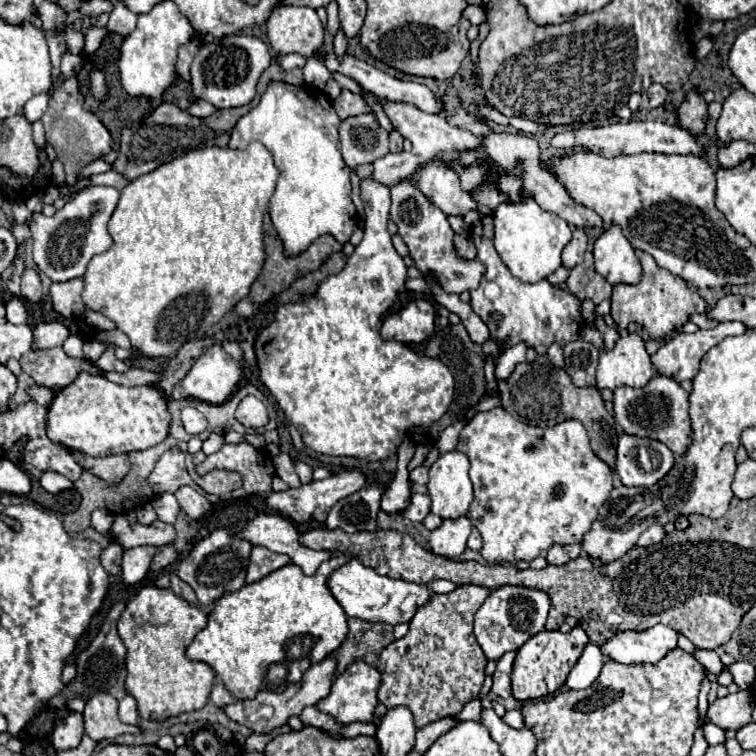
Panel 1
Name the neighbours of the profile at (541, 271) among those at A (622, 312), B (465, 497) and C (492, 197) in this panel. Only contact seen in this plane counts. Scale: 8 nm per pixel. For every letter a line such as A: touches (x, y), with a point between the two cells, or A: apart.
A: apart
B: apart
C: touches (498, 206)

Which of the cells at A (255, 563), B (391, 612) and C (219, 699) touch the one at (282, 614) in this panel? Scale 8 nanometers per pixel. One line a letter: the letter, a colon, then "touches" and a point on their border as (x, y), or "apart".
A: touches (268, 573)
B: touches (330, 590)
C: touches (226, 688)

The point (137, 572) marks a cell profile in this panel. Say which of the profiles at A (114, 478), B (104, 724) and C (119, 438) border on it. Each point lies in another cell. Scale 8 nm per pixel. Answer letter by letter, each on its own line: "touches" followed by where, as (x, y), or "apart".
A: apart
B: apart
C: apart

